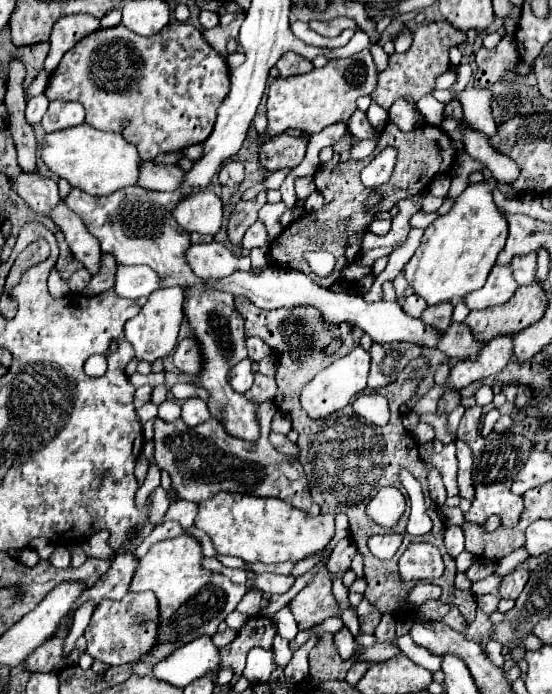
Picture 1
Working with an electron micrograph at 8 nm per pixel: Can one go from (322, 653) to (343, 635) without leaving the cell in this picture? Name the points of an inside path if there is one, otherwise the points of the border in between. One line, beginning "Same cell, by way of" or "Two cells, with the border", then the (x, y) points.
Two cells, with the border (332, 635), (335, 648), (338, 650), (340, 656), (342, 656), (344, 659), (349, 659), (350, 657), (357, 654)

